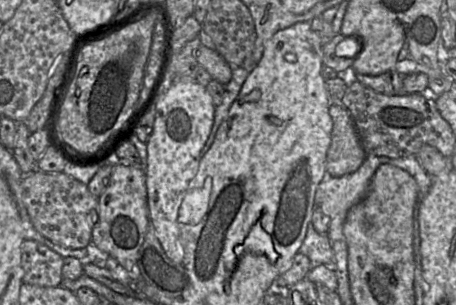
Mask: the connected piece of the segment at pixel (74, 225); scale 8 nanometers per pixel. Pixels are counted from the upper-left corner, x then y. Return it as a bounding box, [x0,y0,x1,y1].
[22,170,98,250]

